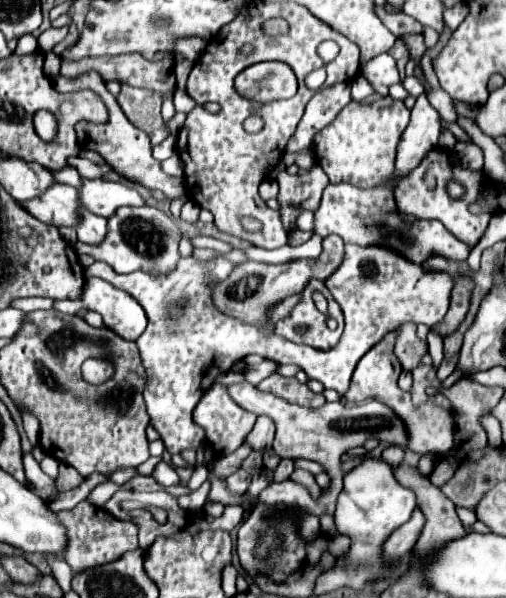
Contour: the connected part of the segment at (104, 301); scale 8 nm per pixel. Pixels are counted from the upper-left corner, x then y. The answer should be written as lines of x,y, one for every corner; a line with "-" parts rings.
88,277
86,279
84,293
78,301
54,301
54,309
64,313
64,315
76,315
80,309
92,309
92,311
102,315
108,329
112,329
120,337
126,337
128,341
136,341
148,325
148,317
134,297
130,297
128,293
122,293
120,289
114,289
108,281
102,281
98,277

